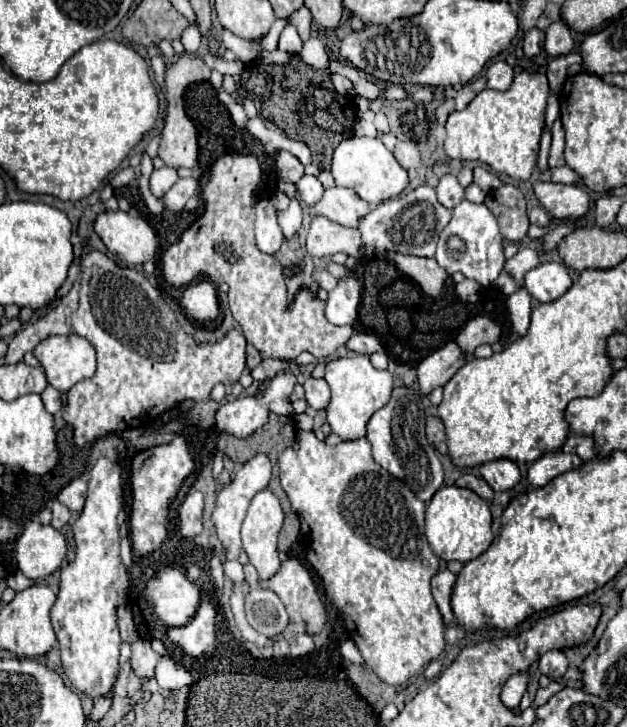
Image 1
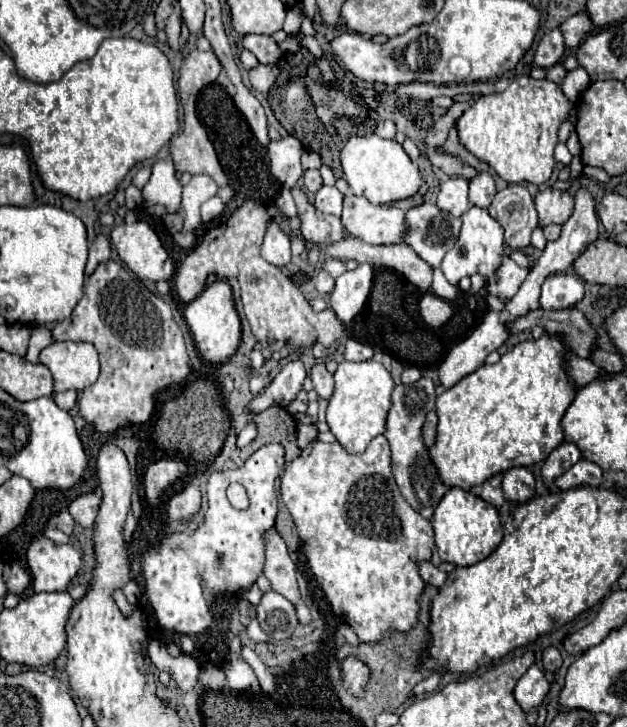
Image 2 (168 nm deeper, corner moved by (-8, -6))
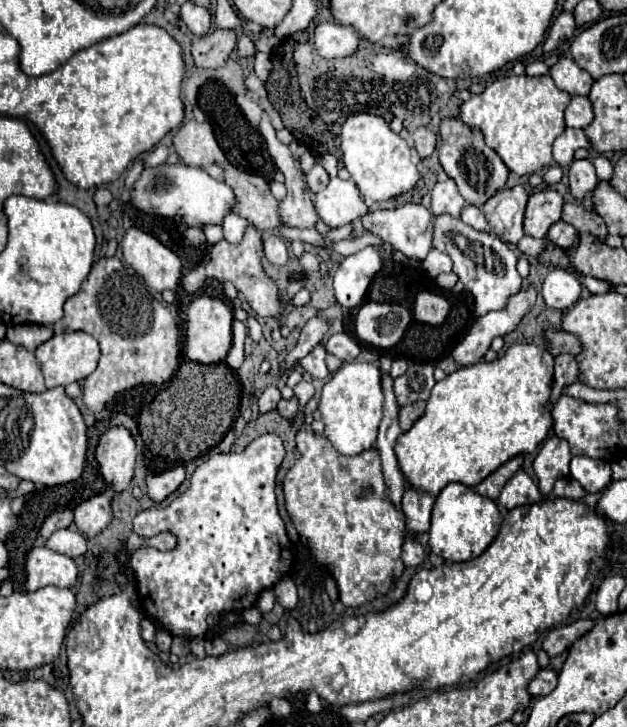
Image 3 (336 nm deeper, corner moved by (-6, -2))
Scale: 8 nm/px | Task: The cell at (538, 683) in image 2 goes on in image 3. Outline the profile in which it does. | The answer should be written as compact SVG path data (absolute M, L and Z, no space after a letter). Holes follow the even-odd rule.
M544 668L536 674L536 678L530 682L530 694L532 696L546 696L550 694L558 684L558 672L556 670L550 670L550 668Z

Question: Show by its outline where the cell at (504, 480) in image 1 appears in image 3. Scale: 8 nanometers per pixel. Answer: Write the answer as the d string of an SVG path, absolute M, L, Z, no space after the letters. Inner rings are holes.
M516 472L514 478L508 480L508 484L502 488L500 492L500 498L498 502L502 506L506 506L508 510L512 508L518 508L518 506L530 506L530 504L536 504L540 502L540 490L538 486L534 484L534 480L524 472Z

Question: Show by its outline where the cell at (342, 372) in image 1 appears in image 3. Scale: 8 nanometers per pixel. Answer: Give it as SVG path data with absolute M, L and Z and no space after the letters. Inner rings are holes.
M348 362L344 364L322 388L318 410L324 422L324 436L332 442L332 446L344 454L354 456L376 444L376 434L382 418L382 384L380 384L380 368L366 362Z

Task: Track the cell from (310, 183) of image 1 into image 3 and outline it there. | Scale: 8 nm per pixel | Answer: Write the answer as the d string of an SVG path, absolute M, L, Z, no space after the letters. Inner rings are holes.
M332 178L330 184L314 196L314 206L320 220L330 228L346 226L364 214L368 214L368 206L352 180Z

